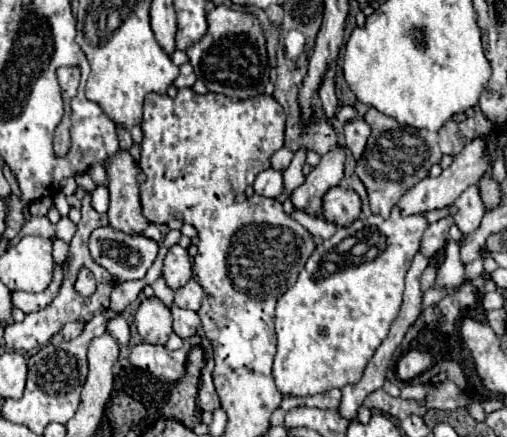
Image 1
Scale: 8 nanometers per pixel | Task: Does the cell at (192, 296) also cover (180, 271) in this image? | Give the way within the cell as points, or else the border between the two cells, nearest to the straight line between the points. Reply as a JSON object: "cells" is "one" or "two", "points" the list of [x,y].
{"cells":"two","points":[[175,291],[178,290],[178,288],[182,288],[182,286],[185,286],[194,276]]}

